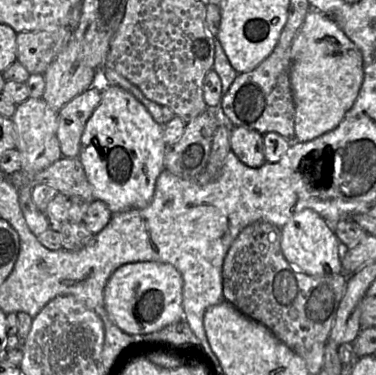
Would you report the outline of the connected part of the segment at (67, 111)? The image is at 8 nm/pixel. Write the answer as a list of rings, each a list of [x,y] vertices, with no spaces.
[[[92,86],[58,111],[57,138],[62,156],[78,158],[85,125],[102,99],[102,87]]]

